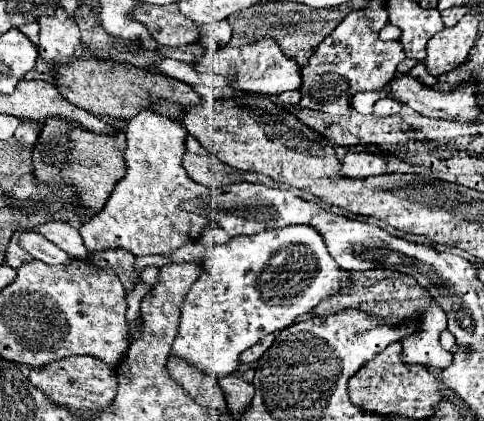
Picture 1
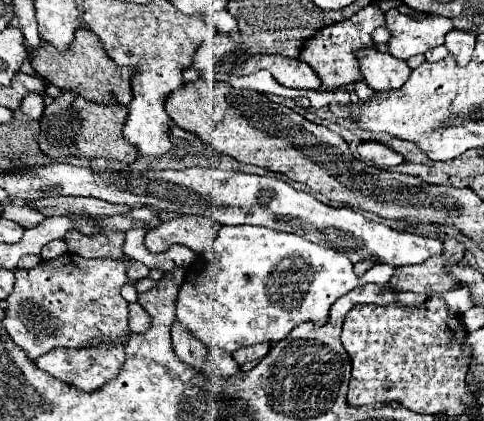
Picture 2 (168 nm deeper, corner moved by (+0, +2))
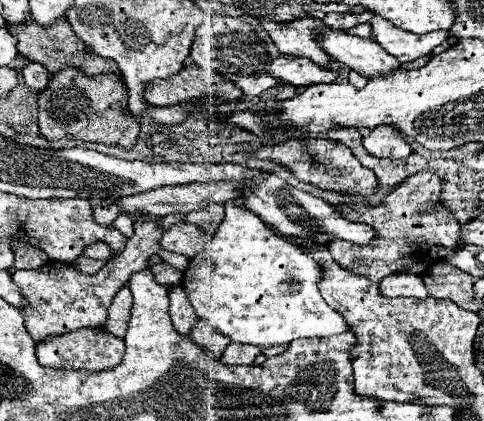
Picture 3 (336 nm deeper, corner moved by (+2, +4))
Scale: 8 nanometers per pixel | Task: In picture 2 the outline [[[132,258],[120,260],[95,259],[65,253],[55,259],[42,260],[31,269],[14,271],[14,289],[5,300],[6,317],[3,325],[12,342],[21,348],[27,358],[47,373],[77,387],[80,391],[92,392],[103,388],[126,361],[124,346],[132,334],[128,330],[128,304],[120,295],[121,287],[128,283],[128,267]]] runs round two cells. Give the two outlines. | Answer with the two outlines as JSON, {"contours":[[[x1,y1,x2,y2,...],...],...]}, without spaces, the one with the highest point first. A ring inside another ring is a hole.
{"contours":[[[68,252,55,259,42,260,31,269,17,269,14,271,14,289,4,302,6,317,2,323,7,334,32,361,58,347,79,349,94,346,100,340,121,342,125,346,132,333,128,330,128,304,121,297,120,290,129,281,131,263,132,258,126,256,120,260,95,259]],[[100,340,94,346,81,347,79,349,58,347,48,351,34,363,42,371,46,371,69,386,77,387,80,391,92,392,103,388,105,383,115,379,125,361,126,353,121,342]]]}

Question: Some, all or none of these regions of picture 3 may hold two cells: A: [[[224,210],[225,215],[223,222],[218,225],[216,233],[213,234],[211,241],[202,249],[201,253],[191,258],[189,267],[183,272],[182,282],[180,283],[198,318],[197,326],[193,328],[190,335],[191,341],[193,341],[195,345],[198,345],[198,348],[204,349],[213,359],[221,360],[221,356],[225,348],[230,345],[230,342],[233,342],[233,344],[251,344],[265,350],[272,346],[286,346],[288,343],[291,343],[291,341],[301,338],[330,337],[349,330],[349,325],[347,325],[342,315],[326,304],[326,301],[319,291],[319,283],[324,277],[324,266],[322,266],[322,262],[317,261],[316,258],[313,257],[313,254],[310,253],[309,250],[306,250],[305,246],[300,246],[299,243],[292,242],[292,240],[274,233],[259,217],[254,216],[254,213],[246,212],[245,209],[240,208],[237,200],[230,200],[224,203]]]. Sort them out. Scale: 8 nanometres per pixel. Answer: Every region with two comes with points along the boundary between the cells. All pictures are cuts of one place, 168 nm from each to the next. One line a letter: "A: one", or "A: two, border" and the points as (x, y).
A: two, border (198, 318), (204, 319), (230, 341)

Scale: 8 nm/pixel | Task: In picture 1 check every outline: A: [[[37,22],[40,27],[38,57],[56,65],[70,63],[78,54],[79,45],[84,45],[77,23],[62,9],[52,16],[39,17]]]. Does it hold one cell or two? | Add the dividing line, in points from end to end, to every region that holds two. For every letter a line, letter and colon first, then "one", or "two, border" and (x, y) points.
A: one

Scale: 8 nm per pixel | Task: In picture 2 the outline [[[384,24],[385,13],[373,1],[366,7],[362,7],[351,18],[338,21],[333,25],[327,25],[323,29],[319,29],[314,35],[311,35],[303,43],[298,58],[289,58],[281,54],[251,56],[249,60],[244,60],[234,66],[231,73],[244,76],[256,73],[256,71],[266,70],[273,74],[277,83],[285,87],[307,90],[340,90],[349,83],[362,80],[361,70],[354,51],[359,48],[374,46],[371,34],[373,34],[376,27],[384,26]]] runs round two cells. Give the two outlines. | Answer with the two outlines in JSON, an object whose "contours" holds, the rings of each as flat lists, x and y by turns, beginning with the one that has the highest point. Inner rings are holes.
{"contours":[[[373,1,366,7,362,7,351,18,338,21,333,25,327,25,323,29,319,29,314,35,311,35,303,43,298,58,309,64,316,71,316,75,319,75,322,81,319,89,340,90,349,85,349,83,362,80,361,70,354,51,359,48,374,46,371,34,373,34,373,30,376,27,384,26,384,24,385,13]],[[261,54,238,63,231,69,234,75,244,76,256,71,270,71,277,83,293,89,319,89,321,78,309,64,299,58,289,58,281,54]]]}

